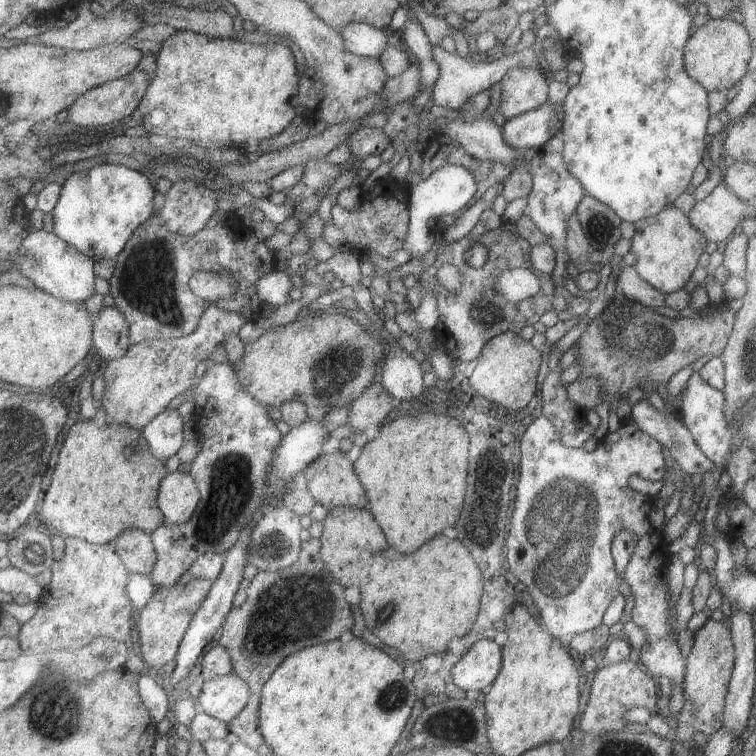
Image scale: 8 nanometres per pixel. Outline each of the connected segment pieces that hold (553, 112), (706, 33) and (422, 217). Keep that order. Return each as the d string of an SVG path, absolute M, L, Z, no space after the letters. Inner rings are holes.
M545 103L536 109L506 119L500 131L503 142L520 151L540 147L555 134L563 118L563 106L553 107Z
M710 19L691 34L683 49L685 72L707 91L725 91L737 85L748 70L752 48L745 27L726 19Z
M443 165L430 175L428 179L409 187L409 212L412 214L410 227L405 239L404 248L412 258L420 259L436 247L435 236L429 227L429 218L439 220L443 216L452 215L461 210L476 191L476 182L472 174L461 165Z

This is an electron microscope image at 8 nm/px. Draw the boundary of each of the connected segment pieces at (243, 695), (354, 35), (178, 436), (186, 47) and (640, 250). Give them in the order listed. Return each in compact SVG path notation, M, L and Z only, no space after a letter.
M233 672L204 681L198 702L205 713L229 724L244 710L251 696L248 681Z
M349 23L338 31L345 39L345 46L356 55L378 59L388 47L385 30L369 23Z
M166 408L141 431L158 457L169 461L187 441L184 416L178 409Z
M177 31L168 38L161 42L161 49L156 54L156 70L149 85L145 98L141 101L139 106L140 111L143 113L142 123L149 133L158 134L159 136L166 136L172 140L175 138L186 138L187 140L209 140L215 143L215 146L226 146L230 143L237 145L244 145L246 147L253 147L263 139L268 139L282 132L295 121L297 108L295 106L300 104L300 78L299 70L297 69L297 60L295 54L289 46L277 43L265 43L264 45L247 43L240 39L220 39L211 38L210 36L196 33L193 31Z
M673 205L664 206L655 216L634 222L634 233L630 238L630 252L636 258L634 271L653 288L664 295L682 289L697 260L704 252L706 238L690 224L689 219Z

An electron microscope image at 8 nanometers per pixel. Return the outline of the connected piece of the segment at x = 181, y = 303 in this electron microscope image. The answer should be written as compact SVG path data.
M220 208L208 225L194 235L174 233L158 213L137 227L118 256L108 281L109 294L129 321L132 344L147 339L178 339L193 334L200 327L204 312L213 303L198 297L190 287L190 280L197 271L221 275L226 266L230 274L243 283L243 291L230 299L229 310L241 313L247 321L259 323L263 315L259 306L258 282L267 268L276 270L276 265L273 261L268 267L259 260L261 256L252 247L258 241L253 231L254 227L242 223L235 213Z

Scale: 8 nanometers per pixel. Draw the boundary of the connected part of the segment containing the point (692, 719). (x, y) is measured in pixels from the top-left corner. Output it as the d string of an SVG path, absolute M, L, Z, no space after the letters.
M708 618L694 632L692 648L684 661L682 680L684 701L676 716L676 729L672 738L678 745L686 740L689 742L695 732L710 736L722 727L724 698L728 693L728 682L734 667L734 648L728 626L723 621Z

